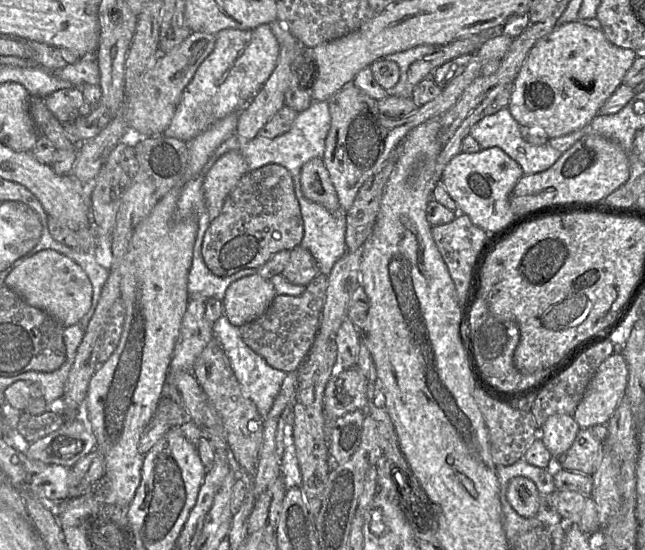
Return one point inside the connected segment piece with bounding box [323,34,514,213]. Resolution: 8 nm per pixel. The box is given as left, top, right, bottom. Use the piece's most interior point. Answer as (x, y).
(360, 138)

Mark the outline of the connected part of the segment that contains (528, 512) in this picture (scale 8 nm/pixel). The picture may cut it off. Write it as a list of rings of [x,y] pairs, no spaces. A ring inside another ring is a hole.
[[[517,476],[511,479],[506,490],[506,499],[521,516],[529,518],[536,515],[540,497],[535,484],[528,478]]]

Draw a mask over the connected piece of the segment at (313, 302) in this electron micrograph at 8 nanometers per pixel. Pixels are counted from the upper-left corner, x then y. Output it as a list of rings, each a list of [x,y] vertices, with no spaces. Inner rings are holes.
[[[318,273],[301,295],[276,294],[261,317],[239,327],[242,340],[272,368],[286,373],[298,370],[316,337],[326,288],[327,276]]]

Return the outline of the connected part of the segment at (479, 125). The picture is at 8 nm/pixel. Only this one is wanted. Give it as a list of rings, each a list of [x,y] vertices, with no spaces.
[[[502,108],[495,114],[486,116],[477,122],[470,130],[470,135],[479,143],[481,149],[491,147],[501,148],[522,168],[523,173],[535,174],[549,169],[561,156],[561,152],[553,148],[549,141],[540,146],[529,144],[520,132],[520,124],[512,117],[508,108]]]

